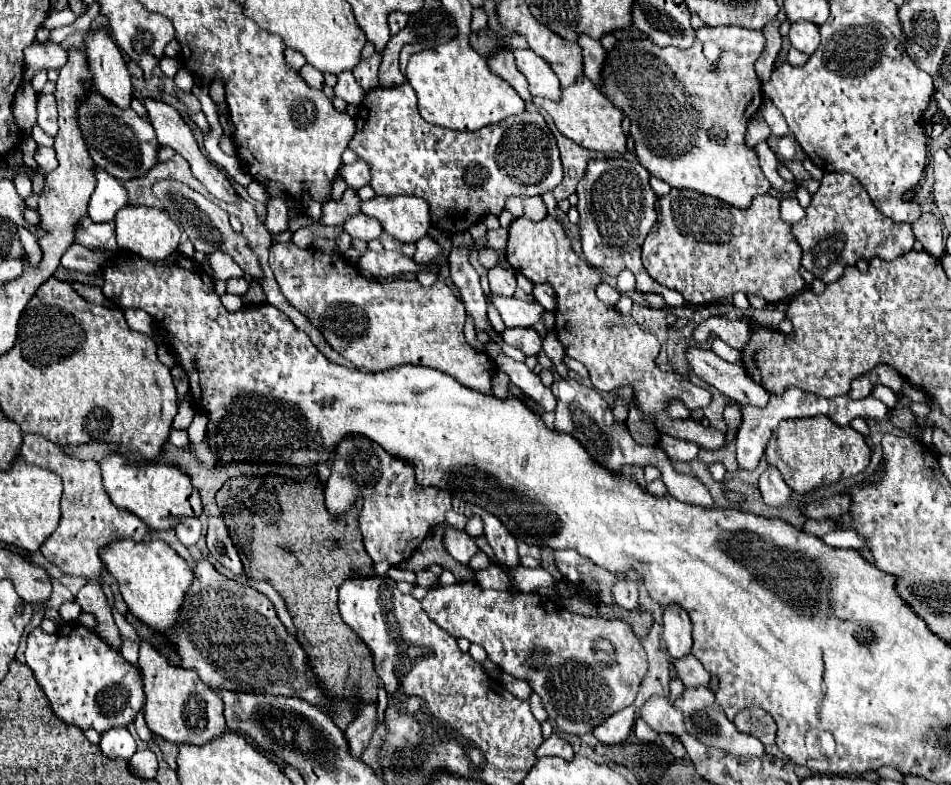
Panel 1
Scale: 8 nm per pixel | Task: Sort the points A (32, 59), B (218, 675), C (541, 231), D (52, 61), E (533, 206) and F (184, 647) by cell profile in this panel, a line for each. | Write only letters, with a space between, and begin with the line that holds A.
A D
B F
C
E

